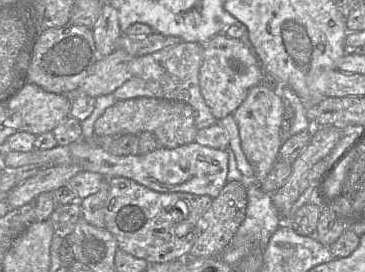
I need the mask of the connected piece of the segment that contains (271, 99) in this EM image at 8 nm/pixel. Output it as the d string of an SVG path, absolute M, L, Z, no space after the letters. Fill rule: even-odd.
M260 83L250 89L246 98L233 113L239 128L241 145L246 158L255 172L255 181L260 183L269 174L278 160L283 144L281 122L285 113L282 98L269 83Z

